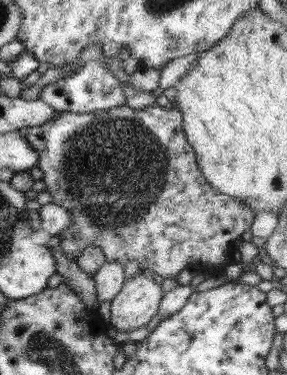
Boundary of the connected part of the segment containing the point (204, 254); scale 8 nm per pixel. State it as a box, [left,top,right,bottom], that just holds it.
[18,103,254,280]

